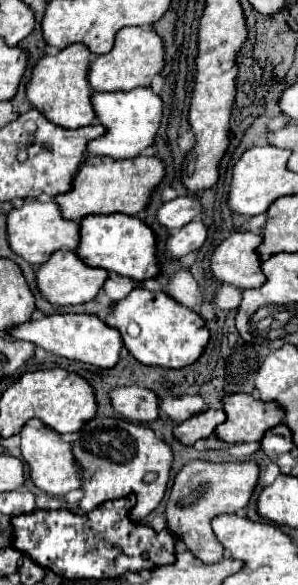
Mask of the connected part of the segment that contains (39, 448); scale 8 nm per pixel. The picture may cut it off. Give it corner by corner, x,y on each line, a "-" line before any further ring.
28,419
20,431
20,437
22,437
22,441
20,441
22,461
28,465
30,479
40,491
62,497
72,489
80,489
78,473
76,473
74,461
70,457
70,443
62,441
62,437
56,431
50,431
50,427
40,423
38,419

